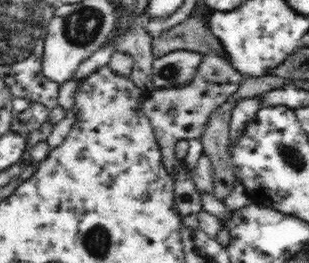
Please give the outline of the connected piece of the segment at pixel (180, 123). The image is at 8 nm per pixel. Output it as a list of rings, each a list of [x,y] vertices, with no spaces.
[[[204,56],[201,66],[191,83],[183,87],[155,90],[147,93],[142,104],[145,116],[153,127],[159,149],[163,153],[164,165],[167,171],[174,175],[180,169],[179,160],[175,159],[173,147],[178,140],[201,140],[211,113],[224,104],[224,102],[239,89],[245,76],[239,74],[226,57]]]

